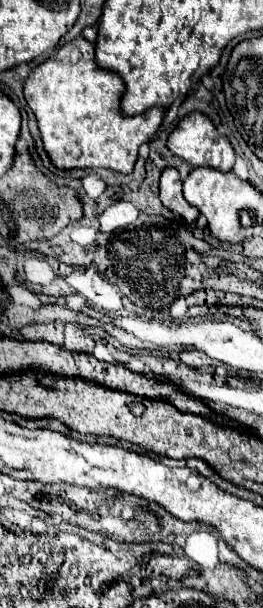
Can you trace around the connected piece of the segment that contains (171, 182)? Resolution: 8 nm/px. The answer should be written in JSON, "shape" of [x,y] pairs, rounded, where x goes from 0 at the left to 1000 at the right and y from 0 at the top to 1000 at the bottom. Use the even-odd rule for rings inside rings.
{"shape":[[[631,276],[616,283],[608,329],[639,345],[684,352],[707,365],[738,365],[753,359],[753,352],[760,352],[730,336],[707,332],[700,319],[692,319],[692,296],[684,296],[669,276]]]}

